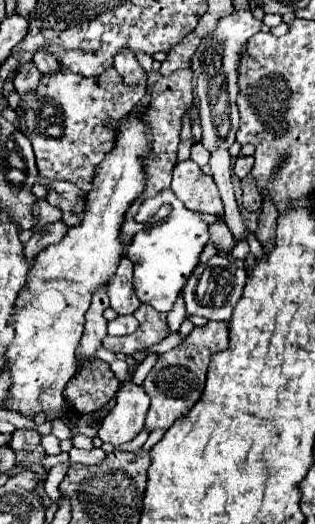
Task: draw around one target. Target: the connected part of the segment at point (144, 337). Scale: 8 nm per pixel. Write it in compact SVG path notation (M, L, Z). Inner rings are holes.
M141 305L135 311L135 319L139 321L139 327L135 333L127 337L105 337L103 345L107 351L115 355L125 355L131 357L139 351L145 351L165 337L169 337L169 325L167 325L167 313L161 313L149 305Z

